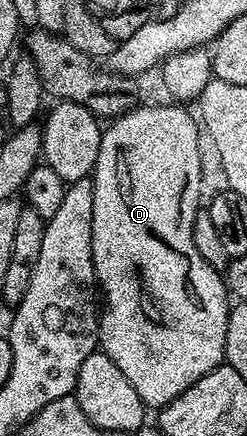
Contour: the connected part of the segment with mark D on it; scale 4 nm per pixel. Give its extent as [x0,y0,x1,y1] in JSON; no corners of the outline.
[90,104,230,408]

